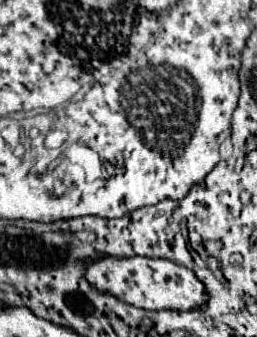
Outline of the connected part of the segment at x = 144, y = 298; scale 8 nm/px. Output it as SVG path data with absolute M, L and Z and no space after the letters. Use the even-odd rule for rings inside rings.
M137 255L129 259L103 257L103 259L93 261L87 267L85 277L95 289L103 293L111 293L141 309L191 311L191 309L205 307L205 303L209 301L205 293L205 285L197 279L197 275L193 275L193 271L189 271L187 267L167 261L167 259L149 259L149 257L137 257Z

